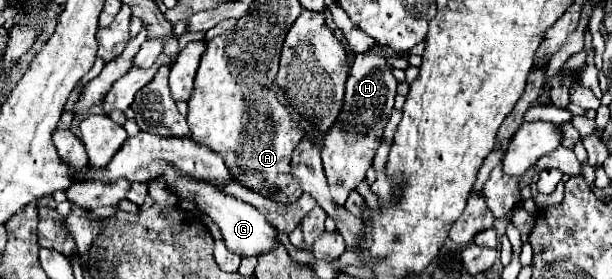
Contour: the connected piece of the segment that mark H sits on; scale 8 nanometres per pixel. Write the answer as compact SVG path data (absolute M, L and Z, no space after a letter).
M375 45L369 53L355 55L355 63L351 67L351 73L345 83L345 97L343 97L343 109L337 115L331 129L323 135L323 168L330 194L337 205L343 205L349 191L355 189L361 179L365 177L365 171L373 163L373 155L377 151L379 135L383 131L383 125L387 123L393 99L397 95L397 79L391 75L391 65L377 53L381 45Z

